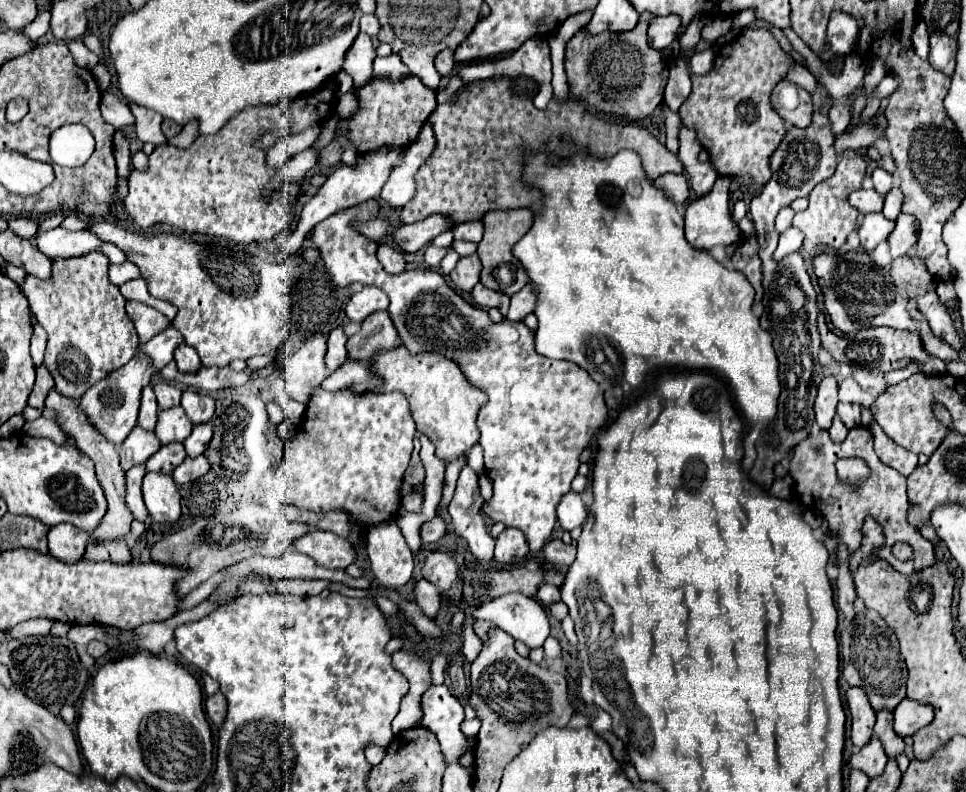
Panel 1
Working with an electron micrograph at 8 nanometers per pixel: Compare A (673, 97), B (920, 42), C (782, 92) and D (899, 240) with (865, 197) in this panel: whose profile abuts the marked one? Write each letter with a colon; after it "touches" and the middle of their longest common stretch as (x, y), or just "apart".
A: apart
B: apart
C: apart
D: apart

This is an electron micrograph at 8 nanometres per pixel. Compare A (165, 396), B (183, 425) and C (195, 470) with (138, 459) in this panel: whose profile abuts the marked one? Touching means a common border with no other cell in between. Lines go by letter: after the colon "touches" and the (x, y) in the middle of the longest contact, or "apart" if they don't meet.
A: apart
B: touches (157, 438)
C: apart

